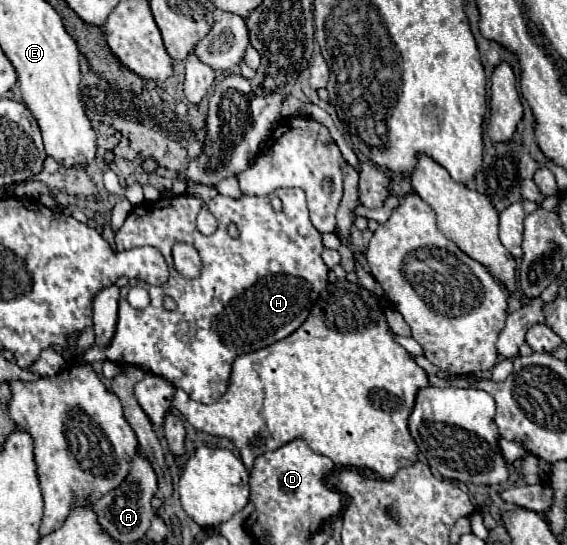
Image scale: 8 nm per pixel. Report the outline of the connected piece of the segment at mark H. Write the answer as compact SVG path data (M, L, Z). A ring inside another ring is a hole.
M297 187L291 189L277 189L271 195L265 197L251 197L251 195L241 195L241 199L231 199L217 195L207 203L209 211L215 215L219 221L217 231L211 237L205 237L197 231L195 227L195 217L199 209L205 203L193 195L171 195L171 197L161 197L157 201L145 201L139 207L135 207L123 227L115 233L115 245L119 251L151 245L167 261L169 267L169 279L165 285L147 285L147 283L129 283L125 289L121 289L121 299L119 299L119 327L113 335L113 341L109 347L101 349L93 345L91 349L85 351L83 361L93 363L97 359L101 361L113 361L119 365L135 365L141 367L145 373L153 373L159 377L165 377L171 381L177 389L183 389L191 399L201 401L201 403L215 403L221 399L229 387L231 379L231 367L235 357L243 353L253 353L259 351L267 345L273 345L275 341L285 339L291 335L301 323L307 319L309 309L315 305L319 299L319 293L327 285L327 265L321 259L321 251L325 249L321 243L321 233L311 225L309 211L307 211L307 201L305 193ZM271 197L279 197L283 201L283 211L273 211L271 209ZM235 223L239 229L239 239L229 237L227 225ZM175 241L185 241L191 243L203 261L203 271L197 279L185 279L181 277L171 259L171 247ZM133 285L141 285L149 291L149 305L145 309L133 309L127 303L127 289ZM169 295L175 299L177 309L167 311L163 307L163 297Z

